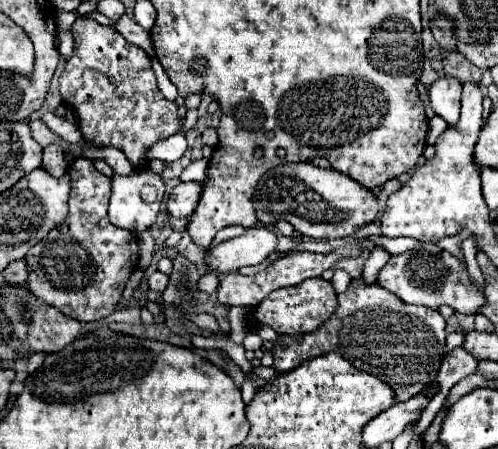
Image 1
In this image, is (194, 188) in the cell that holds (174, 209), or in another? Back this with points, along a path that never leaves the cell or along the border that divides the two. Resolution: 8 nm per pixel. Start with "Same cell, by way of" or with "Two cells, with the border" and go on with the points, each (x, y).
Same cell, by way of (181, 200)

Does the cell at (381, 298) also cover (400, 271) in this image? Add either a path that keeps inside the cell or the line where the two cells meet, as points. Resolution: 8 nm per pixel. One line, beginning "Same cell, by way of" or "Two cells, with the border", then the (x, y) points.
Two cells, with the border (376, 284), (384, 287), (393, 295), (405, 301), (405, 303), (439, 310)

